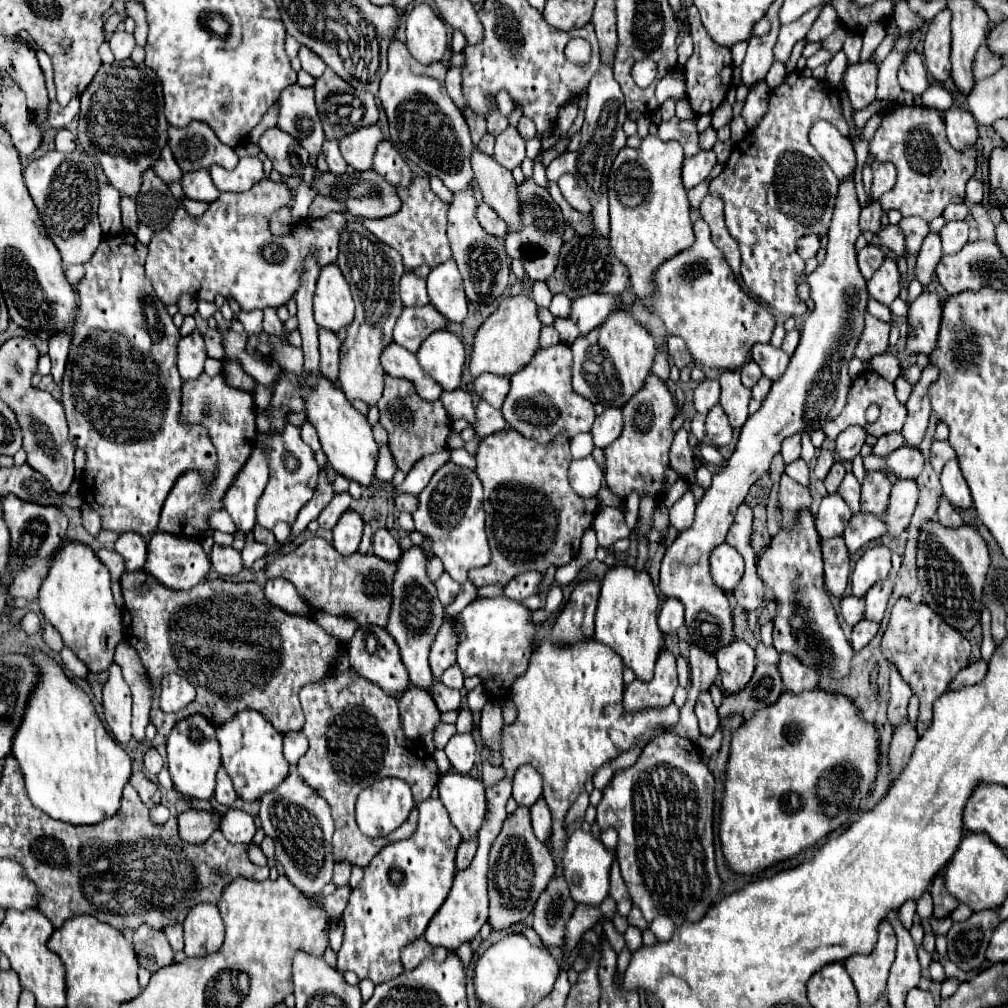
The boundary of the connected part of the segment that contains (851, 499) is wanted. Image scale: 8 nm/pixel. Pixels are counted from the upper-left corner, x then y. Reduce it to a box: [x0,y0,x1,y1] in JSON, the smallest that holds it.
[839,473,861,513]

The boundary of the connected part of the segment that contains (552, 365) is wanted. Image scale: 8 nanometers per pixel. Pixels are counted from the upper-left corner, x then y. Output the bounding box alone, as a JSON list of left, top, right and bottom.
[501,343,595,443]

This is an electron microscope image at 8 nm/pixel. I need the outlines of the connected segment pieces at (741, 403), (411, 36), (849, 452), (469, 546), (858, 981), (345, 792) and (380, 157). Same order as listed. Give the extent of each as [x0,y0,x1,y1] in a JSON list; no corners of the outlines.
[[719,371,751,429],[407,5,449,63],[835,427,867,461],[413,463,491,583],[845,923,897,1005],[297,669,439,867],[373,141,415,187]]

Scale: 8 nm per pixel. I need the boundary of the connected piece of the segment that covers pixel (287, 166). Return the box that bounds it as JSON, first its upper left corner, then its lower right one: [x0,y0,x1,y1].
[259,127,309,177]

